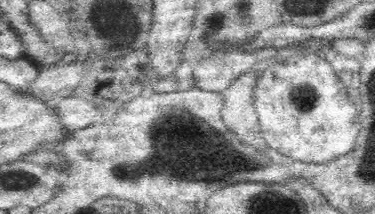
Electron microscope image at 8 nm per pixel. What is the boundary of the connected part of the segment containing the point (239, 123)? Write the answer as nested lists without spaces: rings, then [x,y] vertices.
[[[249,70],[240,76],[227,91],[225,95],[225,105],[223,105],[223,121],[231,131],[239,135],[247,145],[263,149],[265,139],[261,135],[259,127],[259,117],[255,113],[255,103],[253,103],[253,89],[259,80],[263,70]]]

